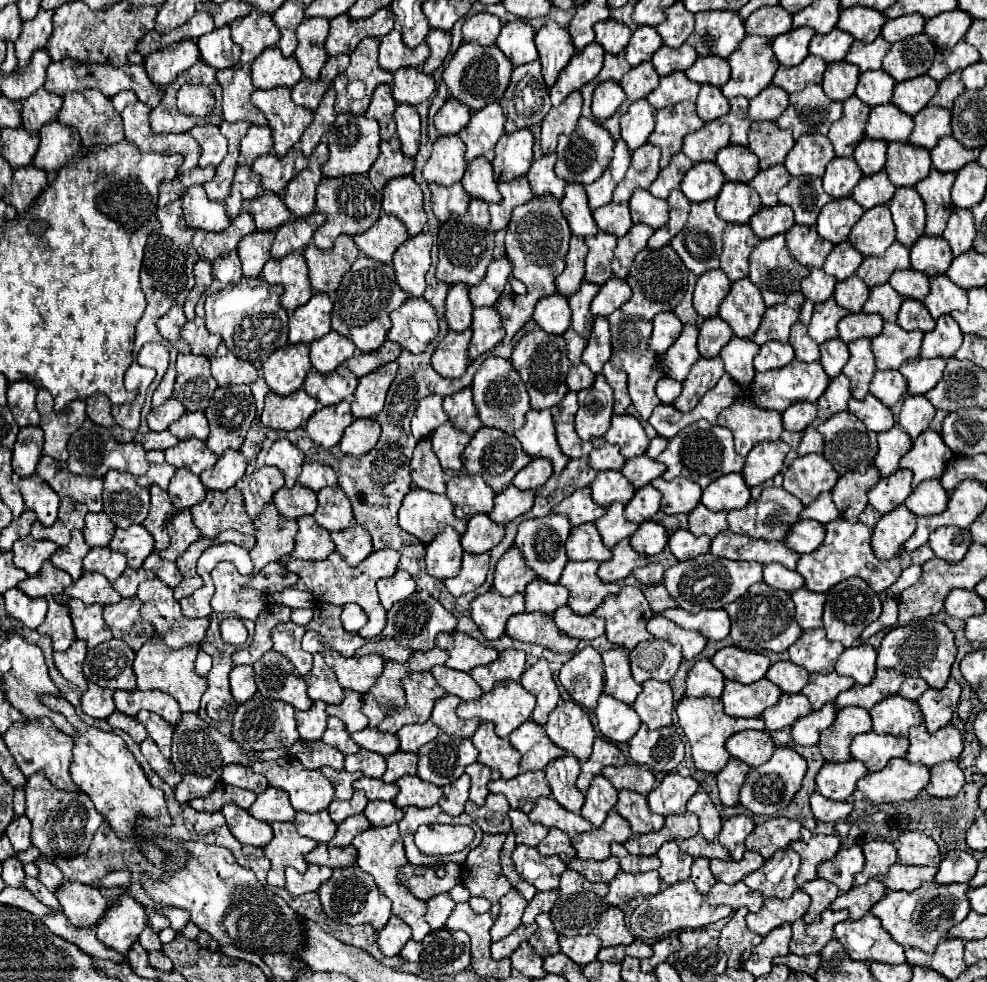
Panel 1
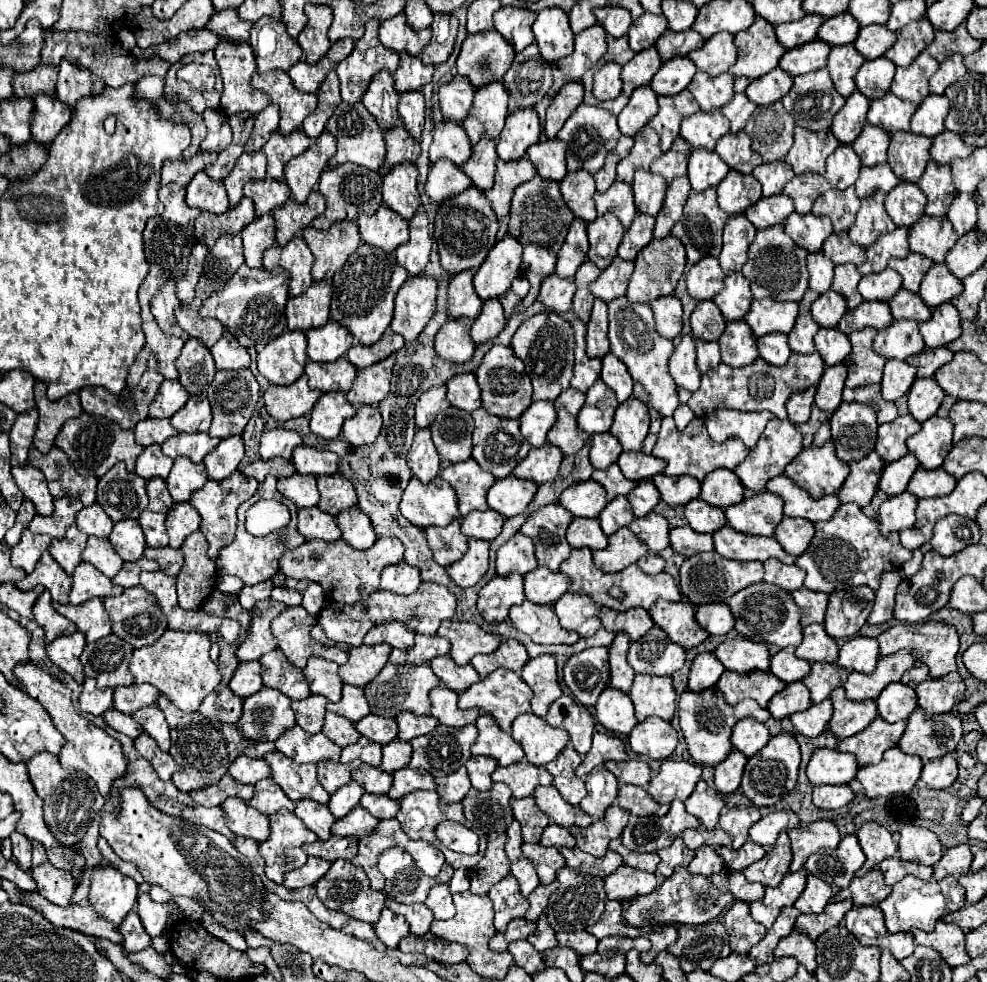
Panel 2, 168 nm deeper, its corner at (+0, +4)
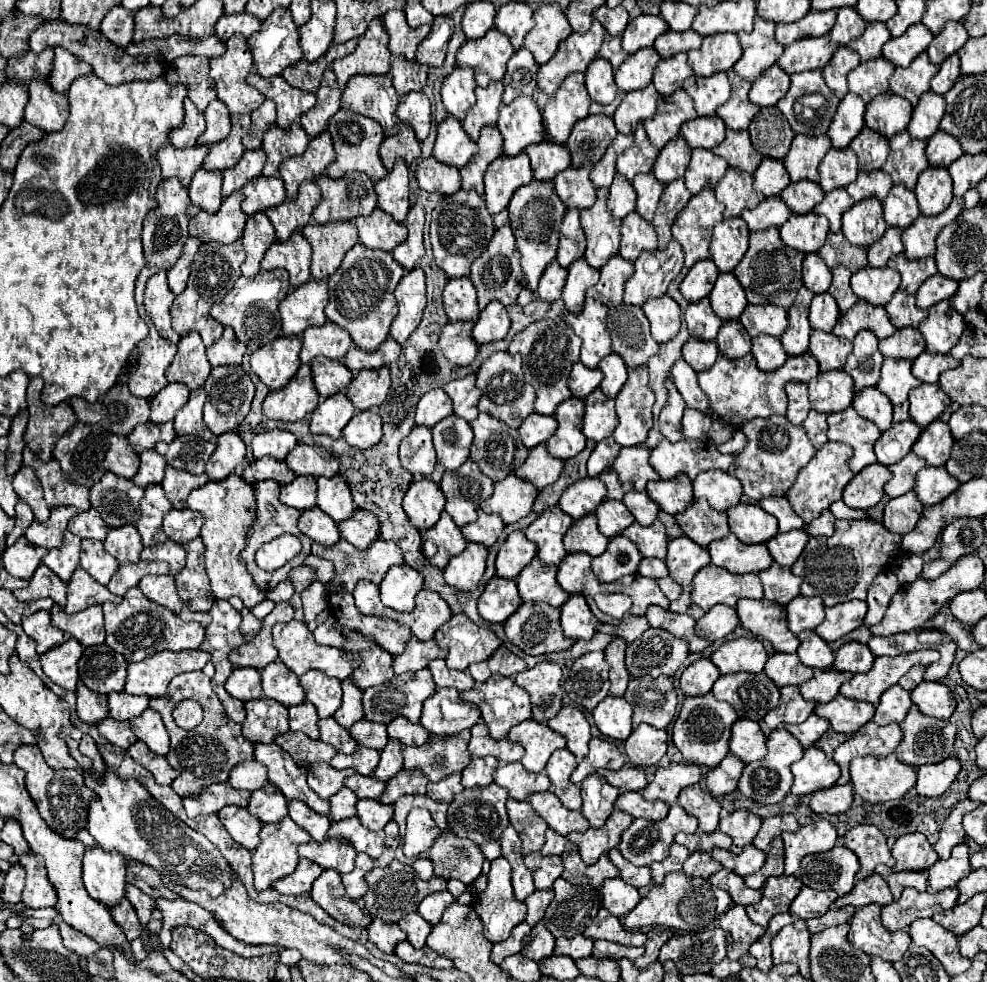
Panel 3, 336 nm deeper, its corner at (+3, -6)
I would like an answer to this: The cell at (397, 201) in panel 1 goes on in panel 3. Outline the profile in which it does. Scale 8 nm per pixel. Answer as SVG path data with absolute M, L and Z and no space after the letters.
M397 159L395 167L375 185L377 205L395 221L403 223L409 213L409 171L405 161Z

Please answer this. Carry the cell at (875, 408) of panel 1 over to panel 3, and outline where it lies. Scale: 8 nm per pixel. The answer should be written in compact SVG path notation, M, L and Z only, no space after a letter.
M875 387L863 389L853 397L851 405L861 417L873 421L881 431L889 429L893 423L893 405L889 399Z

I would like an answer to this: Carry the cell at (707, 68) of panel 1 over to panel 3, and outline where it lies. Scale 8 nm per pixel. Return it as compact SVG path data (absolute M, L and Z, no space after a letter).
M717 33L703 39L703 45L687 53L695 75L711 77L719 71L729 71L741 57L741 45L733 33Z

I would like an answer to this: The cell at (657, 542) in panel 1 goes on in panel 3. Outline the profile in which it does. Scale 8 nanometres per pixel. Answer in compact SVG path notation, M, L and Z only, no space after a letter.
M659 519L653 525L649 525L649 527L643 527L643 525L633 523L631 527L627 527L623 531L623 535L637 545L637 549L641 551L643 557L665 559L669 539L665 535L665 525Z

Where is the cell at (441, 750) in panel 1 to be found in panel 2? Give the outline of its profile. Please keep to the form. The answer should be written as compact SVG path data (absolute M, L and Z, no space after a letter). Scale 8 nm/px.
M474 723L458 729L436 725L436 729L428 735L420 735L410 741L414 747L410 767L426 769L432 777L452 775L472 757L470 747L476 739L476 733Z

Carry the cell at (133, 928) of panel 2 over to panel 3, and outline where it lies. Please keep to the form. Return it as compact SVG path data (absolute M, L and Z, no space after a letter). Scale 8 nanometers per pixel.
M123 899L121 905L113 907L111 915L113 915L113 921L119 925L119 929L125 933L129 943L133 939L139 938L139 935L141 935L141 923L139 923L139 919L135 915L135 909L131 907L131 903L127 899Z

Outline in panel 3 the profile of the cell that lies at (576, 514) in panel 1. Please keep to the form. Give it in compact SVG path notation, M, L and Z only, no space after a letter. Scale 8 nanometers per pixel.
M587 477L581 479L573 485L569 485L561 499L559 499L559 507L573 519L581 519L589 513L595 513L595 509L599 507L599 503L605 499L605 485L597 479L597 477Z

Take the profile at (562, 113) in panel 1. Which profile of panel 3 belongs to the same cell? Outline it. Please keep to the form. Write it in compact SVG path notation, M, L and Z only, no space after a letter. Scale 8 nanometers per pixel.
M581 73L565 77L557 93L551 95L549 103L543 109L543 127L547 141L565 143L573 125L587 117L589 95L585 89L585 79Z

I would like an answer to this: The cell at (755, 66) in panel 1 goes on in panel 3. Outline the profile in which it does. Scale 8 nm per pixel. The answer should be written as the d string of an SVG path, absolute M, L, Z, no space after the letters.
M755 17L755 29L753 33L737 33L743 55L733 65L733 71L747 79L755 81L765 69L775 65L775 61L781 57L783 47L775 41L775 23L763 21L761 17Z

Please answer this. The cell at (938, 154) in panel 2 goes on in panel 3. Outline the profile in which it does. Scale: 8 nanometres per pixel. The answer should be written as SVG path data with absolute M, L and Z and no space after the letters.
M941 129L927 143L927 159L933 167L949 167L961 155L963 151L959 141L953 135L943 133Z

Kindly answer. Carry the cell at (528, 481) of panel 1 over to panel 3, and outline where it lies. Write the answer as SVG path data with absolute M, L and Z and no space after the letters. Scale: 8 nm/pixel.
M537 445L529 451L529 457L525 459L525 463L515 471L517 477L531 481L539 491L551 483L555 483L559 479L563 461L551 457L545 449L545 445Z

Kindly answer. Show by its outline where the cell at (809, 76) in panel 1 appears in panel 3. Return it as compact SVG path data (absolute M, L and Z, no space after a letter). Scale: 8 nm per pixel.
M827 35L805 37L785 47L785 53L779 57L779 67L789 75L811 69L823 69L823 65L829 63L835 49L837 45L831 43Z

